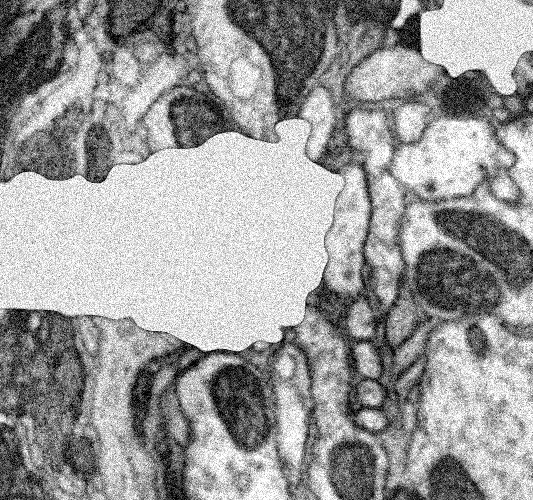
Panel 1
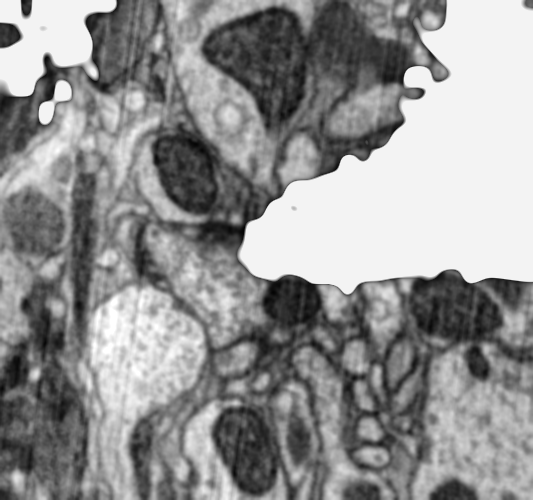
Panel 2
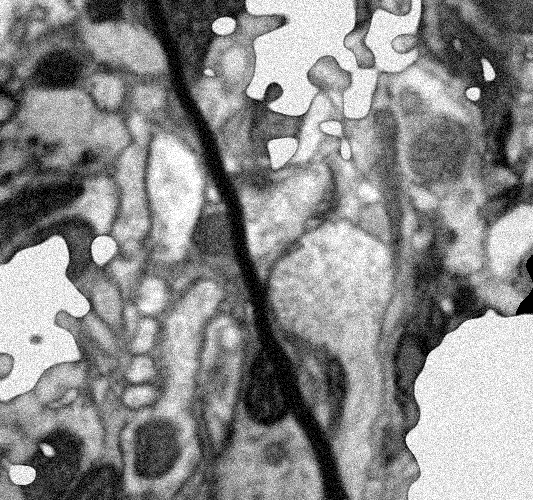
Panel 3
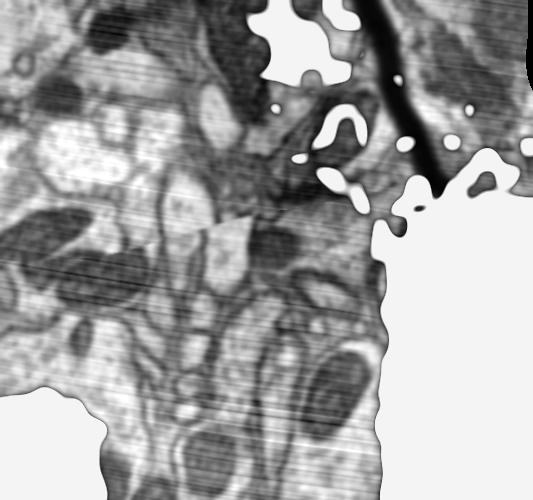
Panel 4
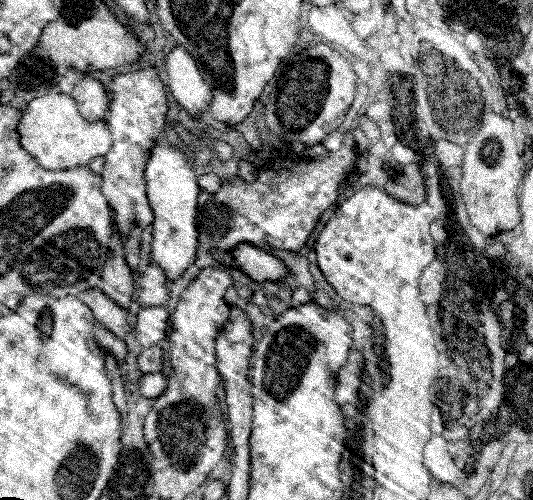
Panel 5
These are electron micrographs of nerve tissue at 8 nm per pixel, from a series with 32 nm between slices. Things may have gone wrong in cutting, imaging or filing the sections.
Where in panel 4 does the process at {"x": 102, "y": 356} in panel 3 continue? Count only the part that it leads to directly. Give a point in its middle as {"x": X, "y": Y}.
{"x": 146, "y": 363}

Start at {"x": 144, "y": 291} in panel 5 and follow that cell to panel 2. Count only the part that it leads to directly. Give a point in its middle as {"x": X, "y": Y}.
{"x": 353, "y": 355}

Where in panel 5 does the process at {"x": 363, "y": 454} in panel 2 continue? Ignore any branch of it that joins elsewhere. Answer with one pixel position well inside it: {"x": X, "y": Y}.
{"x": 152, "y": 385}

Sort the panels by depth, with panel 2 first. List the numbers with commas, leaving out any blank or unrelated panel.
2, 3, 1, 4, 5

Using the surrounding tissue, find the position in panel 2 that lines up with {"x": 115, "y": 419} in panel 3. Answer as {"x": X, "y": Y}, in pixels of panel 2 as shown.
{"x": 399, "y": 476}

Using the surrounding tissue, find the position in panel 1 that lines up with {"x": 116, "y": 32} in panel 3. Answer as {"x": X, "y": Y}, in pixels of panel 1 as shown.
{"x": 401, "y": 61}

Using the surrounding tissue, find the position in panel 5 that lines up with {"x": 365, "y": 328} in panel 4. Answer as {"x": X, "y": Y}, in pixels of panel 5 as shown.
{"x": 306, "y": 297}

